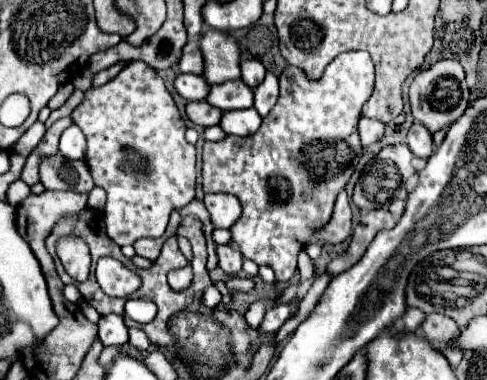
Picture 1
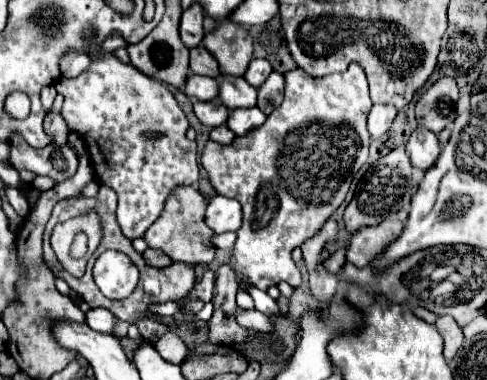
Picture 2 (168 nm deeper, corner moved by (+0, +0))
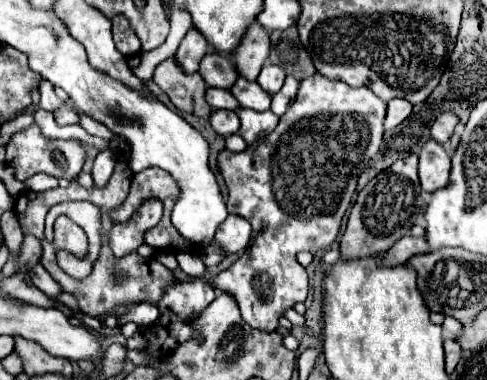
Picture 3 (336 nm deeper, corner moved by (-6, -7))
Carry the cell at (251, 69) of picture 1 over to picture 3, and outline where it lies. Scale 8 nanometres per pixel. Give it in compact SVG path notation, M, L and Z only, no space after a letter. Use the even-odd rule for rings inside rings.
M265 66L257 78L259 86L269 94L279 92L283 86L283 80L285 80L285 70L281 66Z

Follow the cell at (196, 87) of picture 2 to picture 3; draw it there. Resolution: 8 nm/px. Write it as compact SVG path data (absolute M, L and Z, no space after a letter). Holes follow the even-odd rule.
M219 88L207 90L207 102L213 110L237 110L239 108L239 102L235 100L235 96L231 96L231 92L219 90Z

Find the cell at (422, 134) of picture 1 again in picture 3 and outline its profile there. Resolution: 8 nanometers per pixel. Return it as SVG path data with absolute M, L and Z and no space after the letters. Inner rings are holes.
M429 140L419 152L419 180L425 192L435 192L449 184L451 158L441 144Z

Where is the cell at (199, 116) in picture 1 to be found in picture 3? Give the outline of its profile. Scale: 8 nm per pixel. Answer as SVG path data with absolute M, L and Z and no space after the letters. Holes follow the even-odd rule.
M215 110L209 118L213 130L221 136L231 136L231 134L237 134L239 132L239 116L237 112L231 112L231 110Z

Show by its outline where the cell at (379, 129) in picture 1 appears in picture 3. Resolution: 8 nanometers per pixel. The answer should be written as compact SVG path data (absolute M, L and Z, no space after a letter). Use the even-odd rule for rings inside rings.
M395 98L389 102L387 108L387 116L385 116L385 130L391 130L395 126L399 126L409 114L413 112L413 104L403 100L403 98Z

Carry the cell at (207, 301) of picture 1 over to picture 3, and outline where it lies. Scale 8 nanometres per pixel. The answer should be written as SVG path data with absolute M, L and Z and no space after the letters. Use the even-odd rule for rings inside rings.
M137 304L127 308L119 318L117 318L117 326L123 326L127 322L135 322L139 328L151 326L155 320L159 318L159 312L155 308L155 304Z

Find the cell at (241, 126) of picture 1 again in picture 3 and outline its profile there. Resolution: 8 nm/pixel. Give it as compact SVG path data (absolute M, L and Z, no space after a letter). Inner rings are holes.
M239 108L239 118L241 118L241 130L239 134L243 136L243 140L247 144L255 144L259 140L263 140L267 134L271 134L279 122L279 118L271 112L255 112L255 110L245 110Z

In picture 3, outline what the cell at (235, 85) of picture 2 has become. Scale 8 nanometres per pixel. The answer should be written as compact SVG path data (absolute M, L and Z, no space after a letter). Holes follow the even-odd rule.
M237 78L235 86L231 88L231 94L239 100L239 104L243 108L251 108L251 110L267 110L271 100L269 100L269 94L257 84L257 82L249 82L245 78Z

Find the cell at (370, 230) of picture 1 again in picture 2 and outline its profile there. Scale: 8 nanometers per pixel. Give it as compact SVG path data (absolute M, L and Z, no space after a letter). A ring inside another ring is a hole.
M385 219L381 225L359 229L349 241L347 247L347 261L353 263L355 267L367 267L375 253L383 251L385 245L389 245L395 237L399 237L403 229L401 221L395 219Z

